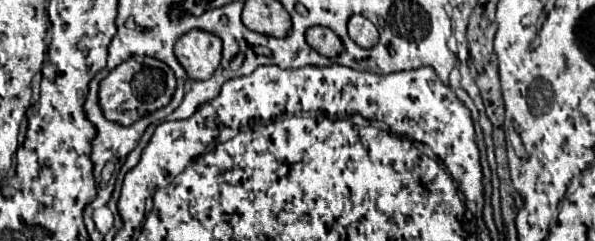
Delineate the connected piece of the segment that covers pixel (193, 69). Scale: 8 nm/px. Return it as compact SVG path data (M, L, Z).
M193 29L175 43L175 57L189 79L205 81L221 63L221 39L213 33Z

